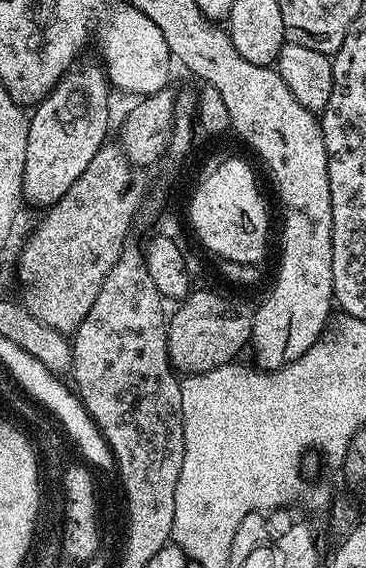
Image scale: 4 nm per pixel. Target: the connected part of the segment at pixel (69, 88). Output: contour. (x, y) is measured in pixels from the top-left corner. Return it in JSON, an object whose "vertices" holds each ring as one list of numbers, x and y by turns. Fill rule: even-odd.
{"vertices":[[79,64,68,70,67,73,64,74,63,79,30,111,27,124,29,128,29,144,25,148,25,176,23,177,23,196,28,203,31,201,35,206,50,208,54,206,55,203,61,201,65,196,65,192,69,192,69,188,73,188,73,180,77,180,77,176,81,176,81,172,85,172,85,168,89,168,89,160,93,160,93,156,97,156,97,152,108,141,107,121,111,118,111,110,107,107,107,90,109,91,109,83,102,65,82,66,82,64]]}

